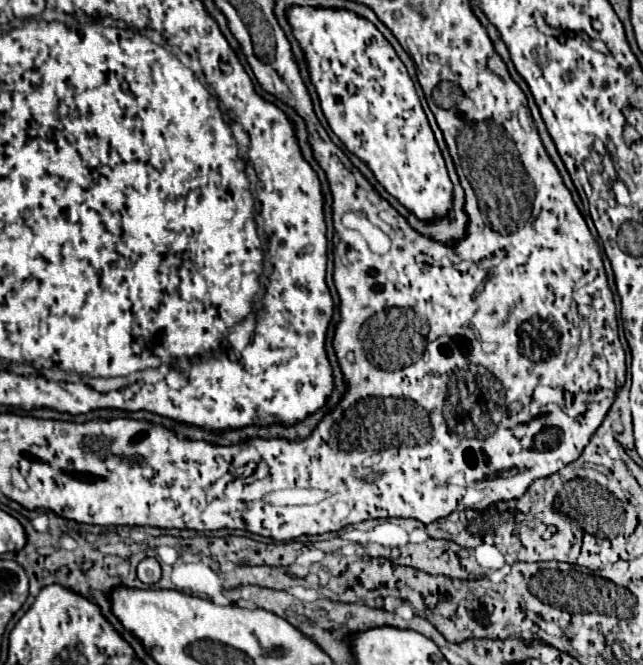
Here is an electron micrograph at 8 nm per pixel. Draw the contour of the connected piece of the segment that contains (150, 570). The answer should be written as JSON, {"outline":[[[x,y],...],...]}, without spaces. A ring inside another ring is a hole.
{"outline":[[[146,557],[137,566],[137,577],[145,584],[157,583],[162,575],[160,563],[156,558]]]}

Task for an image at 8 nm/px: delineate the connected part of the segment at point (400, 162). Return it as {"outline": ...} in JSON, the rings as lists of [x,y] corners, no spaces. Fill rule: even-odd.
{"outline":[[[296,6],[288,12],[288,20],[300,46],[306,48],[310,78],[316,86],[322,112],[332,132],[344,142],[350,152],[354,152],[370,166],[376,180],[410,212],[414,212],[422,220],[444,216],[452,202],[452,182],[448,178],[444,158],[434,140],[426,114],[422,112],[406,66],[396,56],[388,40],[368,20],[346,10],[318,10]]]}

